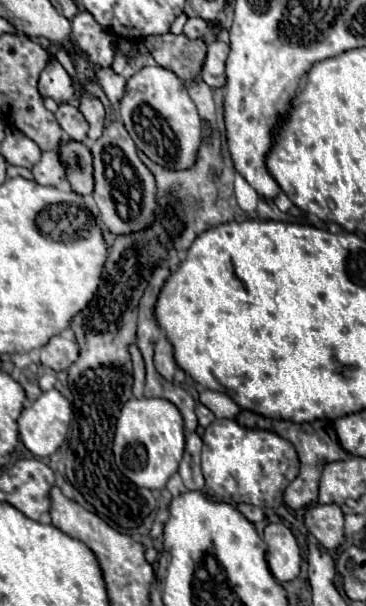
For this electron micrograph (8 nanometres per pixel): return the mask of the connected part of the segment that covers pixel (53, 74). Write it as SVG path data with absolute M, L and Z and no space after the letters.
M55 58L49 60L39 76L39 94L43 98L53 98L57 104L73 100L71 78Z

